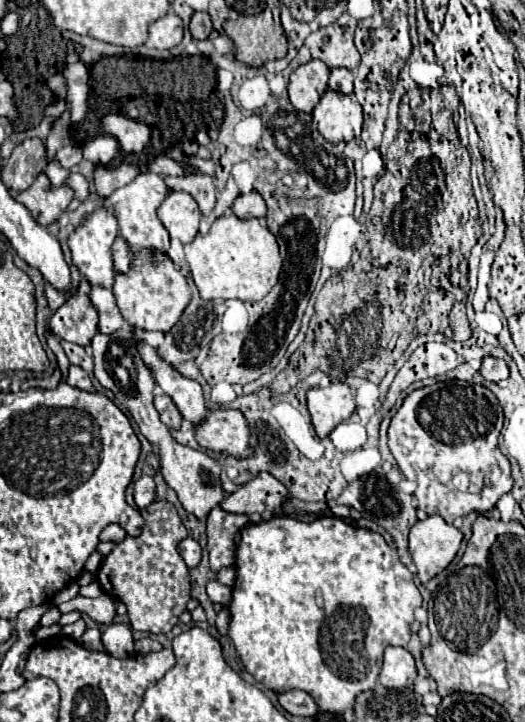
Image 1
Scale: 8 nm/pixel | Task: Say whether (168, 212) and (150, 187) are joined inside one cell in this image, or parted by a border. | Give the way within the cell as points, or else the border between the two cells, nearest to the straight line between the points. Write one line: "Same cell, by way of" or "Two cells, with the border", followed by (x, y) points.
Two cells, with the border (170, 191), (163, 203), (160, 204), (157, 215), (171, 238)

